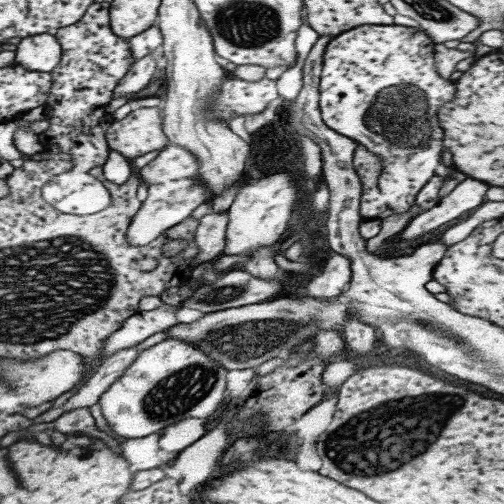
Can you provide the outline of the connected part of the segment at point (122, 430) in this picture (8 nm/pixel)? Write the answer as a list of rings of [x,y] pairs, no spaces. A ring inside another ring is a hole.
[[[167,339],[143,350],[127,366],[115,381],[99,395],[99,412],[109,428],[123,438],[143,438],[153,432],[163,430],[165,426],[183,418],[205,419],[219,411],[219,404],[224,400],[227,370],[210,360],[200,348],[195,348],[179,340]]]

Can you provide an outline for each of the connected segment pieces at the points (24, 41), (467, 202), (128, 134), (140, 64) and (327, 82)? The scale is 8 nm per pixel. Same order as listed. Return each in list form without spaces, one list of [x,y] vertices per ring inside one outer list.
[[[48,33],[21,38],[12,48],[15,52],[13,64],[21,64],[21,68],[25,70],[49,72],[60,61],[59,42]]]
[[[465,177],[449,194],[439,199],[435,206],[415,215],[401,231],[401,238],[406,241],[419,238],[425,232],[435,230],[445,222],[458,218],[463,212],[479,206],[487,188],[485,183]]]
[[[160,106],[133,107],[122,120],[109,122],[104,139],[109,150],[117,150],[123,158],[134,159],[151,150],[161,150],[167,138],[161,129]]]
[[[147,53],[144,57],[138,58],[131,63],[131,67],[123,77],[118,80],[117,86],[113,89],[112,98],[118,96],[129,96],[135,92],[147,92],[149,80],[155,72],[155,57],[153,54]]]
[[[395,23],[390,25],[361,25],[353,27],[341,34],[329,39],[322,56],[322,69],[318,84],[318,107],[320,110],[321,121],[331,131],[337,132],[355,141],[357,144],[365,147],[371,152],[372,156],[376,156],[375,165],[378,167],[378,178],[374,183],[378,186],[381,199],[386,208],[391,210],[392,214],[405,214],[415,200],[415,195],[421,190],[421,187],[434,175],[435,167],[441,163],[441,153],[443,149],[443,138],[445,132],[441,129],[441,124],[436,124],[437,108],[441,104],[449,102],[453,99],[455,93],[455,84],[451,80],[443,80],[437,74],[435,68],[435,60],[433,60],[433,47],[435,43],[418,27],[399,26]]]

